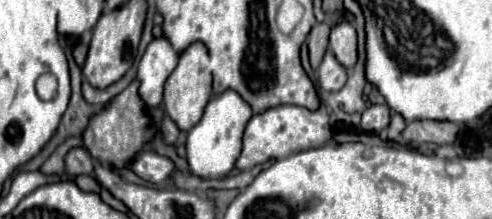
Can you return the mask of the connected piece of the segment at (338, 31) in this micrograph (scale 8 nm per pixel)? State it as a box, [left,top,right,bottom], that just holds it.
[329,22,357,72]

